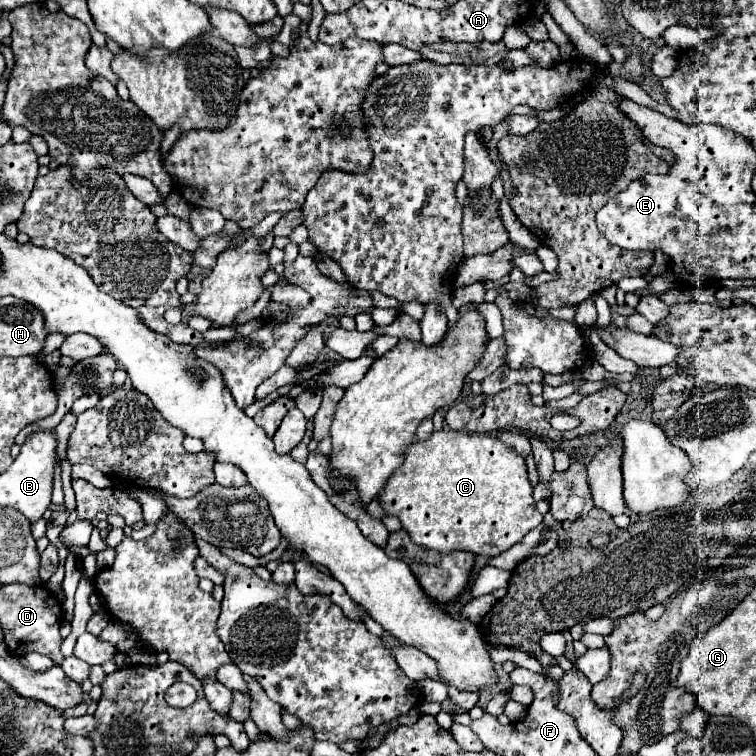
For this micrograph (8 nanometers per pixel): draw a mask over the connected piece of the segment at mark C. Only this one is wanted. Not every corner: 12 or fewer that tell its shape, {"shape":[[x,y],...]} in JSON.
{"shape":[[452,429],[380,503],[414,543],[494,557],[542,521],[524,457]]}

